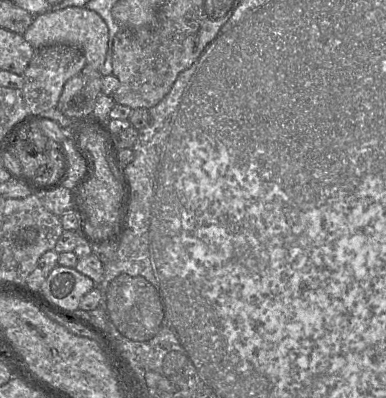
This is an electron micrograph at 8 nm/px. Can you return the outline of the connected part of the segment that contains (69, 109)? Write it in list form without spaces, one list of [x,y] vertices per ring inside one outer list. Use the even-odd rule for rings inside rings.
[[[86,66],[64,85],[57,108],[68,118],[77,118],[93,112],[102,94],[102,74]]]

